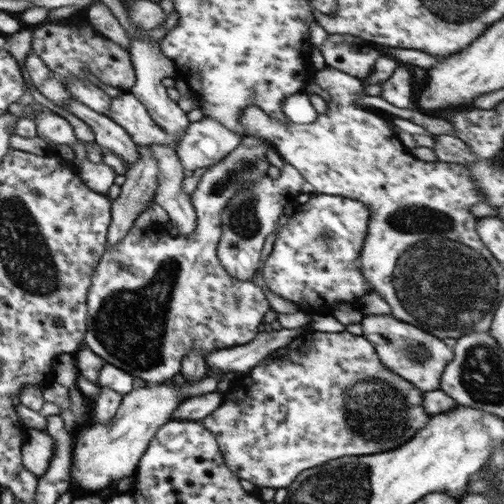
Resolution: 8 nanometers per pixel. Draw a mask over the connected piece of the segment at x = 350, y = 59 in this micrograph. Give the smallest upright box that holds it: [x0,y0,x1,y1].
[320,34,383,80]

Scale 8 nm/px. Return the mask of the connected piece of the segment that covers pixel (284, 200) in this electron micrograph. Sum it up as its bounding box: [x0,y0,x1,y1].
[217,163,305,281]

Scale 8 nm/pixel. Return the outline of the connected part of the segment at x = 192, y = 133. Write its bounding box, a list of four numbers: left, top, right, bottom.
[176,116,242,171]

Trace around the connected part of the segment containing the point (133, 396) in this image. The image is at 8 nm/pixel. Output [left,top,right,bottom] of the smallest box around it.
[69,375,195,495]

